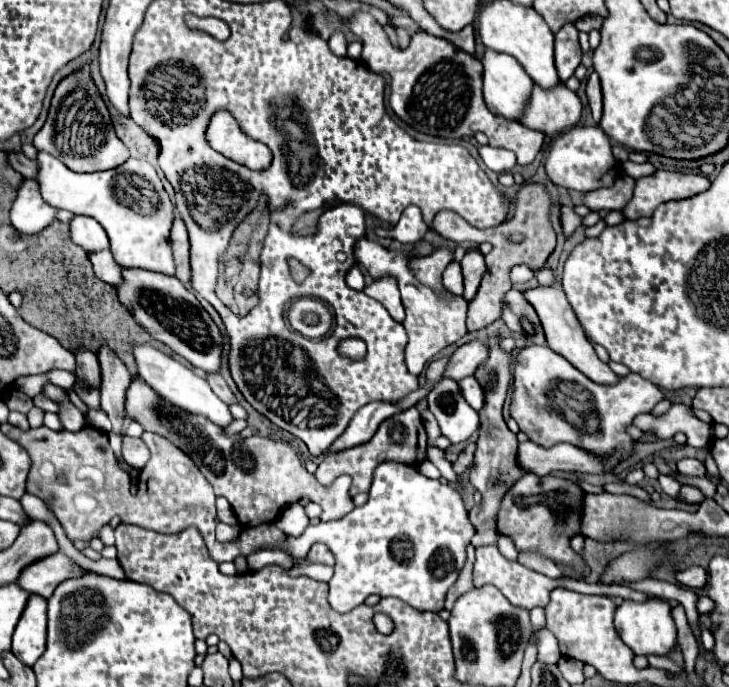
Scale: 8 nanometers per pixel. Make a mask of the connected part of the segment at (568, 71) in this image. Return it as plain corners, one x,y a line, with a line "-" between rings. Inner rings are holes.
564,24
560,32
556,32
556,68
562,82
566,82
574,74
580,58
582,52
578,42
578,30
574,24

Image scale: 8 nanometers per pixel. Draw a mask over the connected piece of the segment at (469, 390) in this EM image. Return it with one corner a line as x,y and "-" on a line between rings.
468,376
468,378
460,380
458,384
460,384
462,396
468,400
468,404
470,404
474,410
480,410
480,408
484,406
484,390
482,390
480,382
476,382
474,376

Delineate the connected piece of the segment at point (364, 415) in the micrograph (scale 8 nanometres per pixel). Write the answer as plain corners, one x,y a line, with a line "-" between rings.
426,384
426,386
418,388
414,394
410,394
408,398
404,398
400,404
370,402
368,406
360,408
360,410
354,414
352,422
348,424
346,432
334,442
334,446
332,446
330,450
332,450
332,452
342,452
342,450
348,450
348,448
352,448
352,446
360,446
360,444
364,444
364,442
368,442
368,440
376,434
380,422
384,422
386,418
390,418
390,416
394,416
394,414
398,414
398,412
402,412
402,410
414,406
422,396
426,396
426,394
432,390
432,386
434,386
434,384

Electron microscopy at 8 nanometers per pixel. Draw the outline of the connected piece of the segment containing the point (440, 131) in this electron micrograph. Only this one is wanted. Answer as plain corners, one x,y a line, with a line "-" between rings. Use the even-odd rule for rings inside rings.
358,12
348,20
348,28
358,38
368,30
362,38
362,60
370,70
390,74
390,106
406,124
418,132
442,138
472,136
480,130
488,136
492,148
506,148
514,152
518,164
524,166
534,162
542,148
544,134
530,130
520,122
498,118
486,108
482,98
482,62
476,56
456,50
452,42
434,34
426,34
426,30
414,32
408,48
394,48
384,30
372,30
374,24
378,22
366,12

